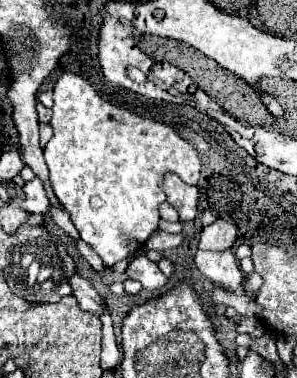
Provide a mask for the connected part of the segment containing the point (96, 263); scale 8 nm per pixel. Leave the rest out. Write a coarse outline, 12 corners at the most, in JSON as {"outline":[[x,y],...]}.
{"outline":[[82,240],[78,252],[96,272],[104,272],[106,264],[94,254],[94,250],[88,250]]}

